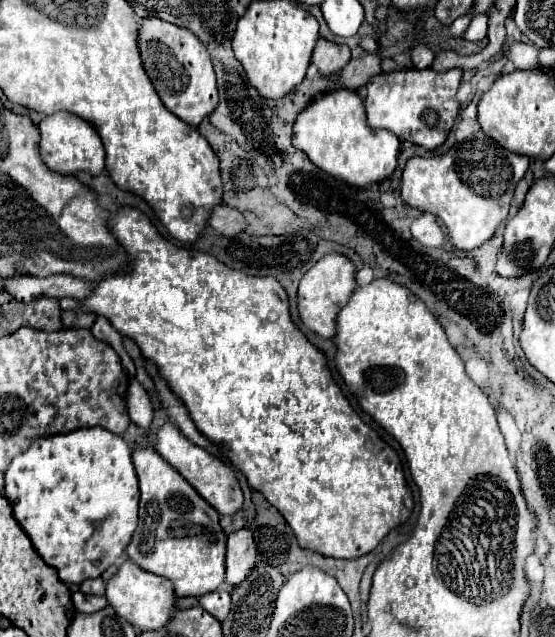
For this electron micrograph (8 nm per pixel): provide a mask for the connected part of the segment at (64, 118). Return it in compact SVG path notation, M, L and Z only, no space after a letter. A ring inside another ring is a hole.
M59 111L59 113L53 113L53 115L45 117L37 127L39 127L39 135L41 135L39 151L41 151L43 161L51 169L67 173L67 175L73 175L75 171L85 171L85 173L91 173L91 175L99 175L105 169L103 143L99 139L97 131L87 121L79 119L73 113Z

